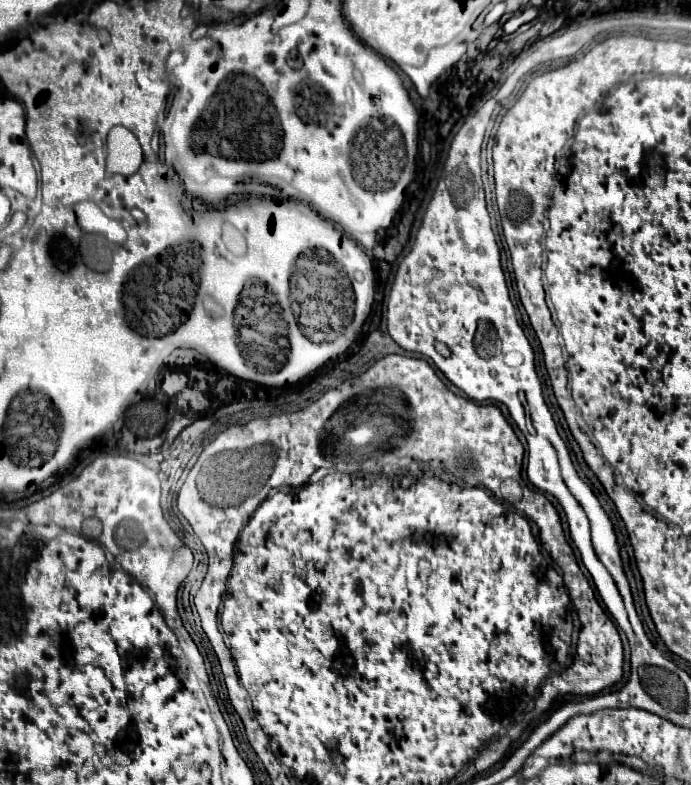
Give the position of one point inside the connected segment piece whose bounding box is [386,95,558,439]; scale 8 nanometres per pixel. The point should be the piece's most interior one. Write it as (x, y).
(451, 282)

